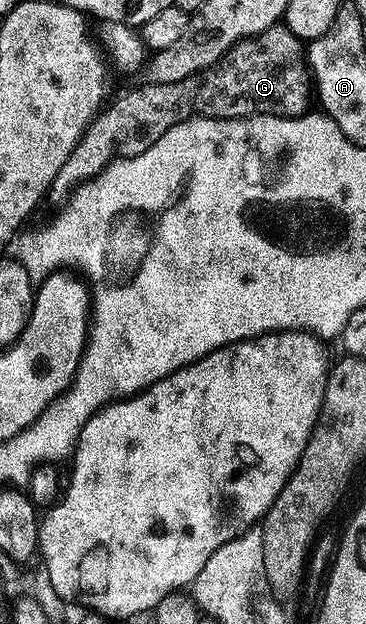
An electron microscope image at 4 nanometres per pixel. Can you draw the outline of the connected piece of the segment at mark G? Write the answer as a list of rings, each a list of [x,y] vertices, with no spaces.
[[[283,24],[271,26],[257,38],[248,38],[247,41],[240,42],[231,60],[225,60],[210,70],[203,70],[186,80],[152,82],[147,85],[140,86],[137,90],[126,91],[113,106],[111,103],[97,115],[80,139],[80,143],[74,148],[74,152],[66,156],[66,164],[58,168],[58,176],[54,176],[54,184],[46,195],[49,203],[52,201],[56,208],[63,207],[81,186],[98,177],[114,159],[133,158],[146,152],[146,148],[150,148],[150,144],[154,144],[158,136],[170,132],[170,128],[174,128],[174,124],[179,122],[189,122],[191,118],[253,118],[256,114],[298,118],[309,109],[308,98],[310,102],[310,74],[306,69],[305,47],[301,39],[295,38]]]

